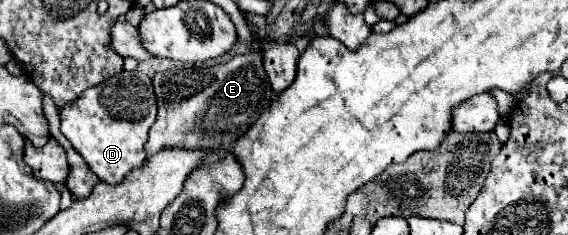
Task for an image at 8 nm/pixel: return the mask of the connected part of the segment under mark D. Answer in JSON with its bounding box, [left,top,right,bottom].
[60,70,156,184]

